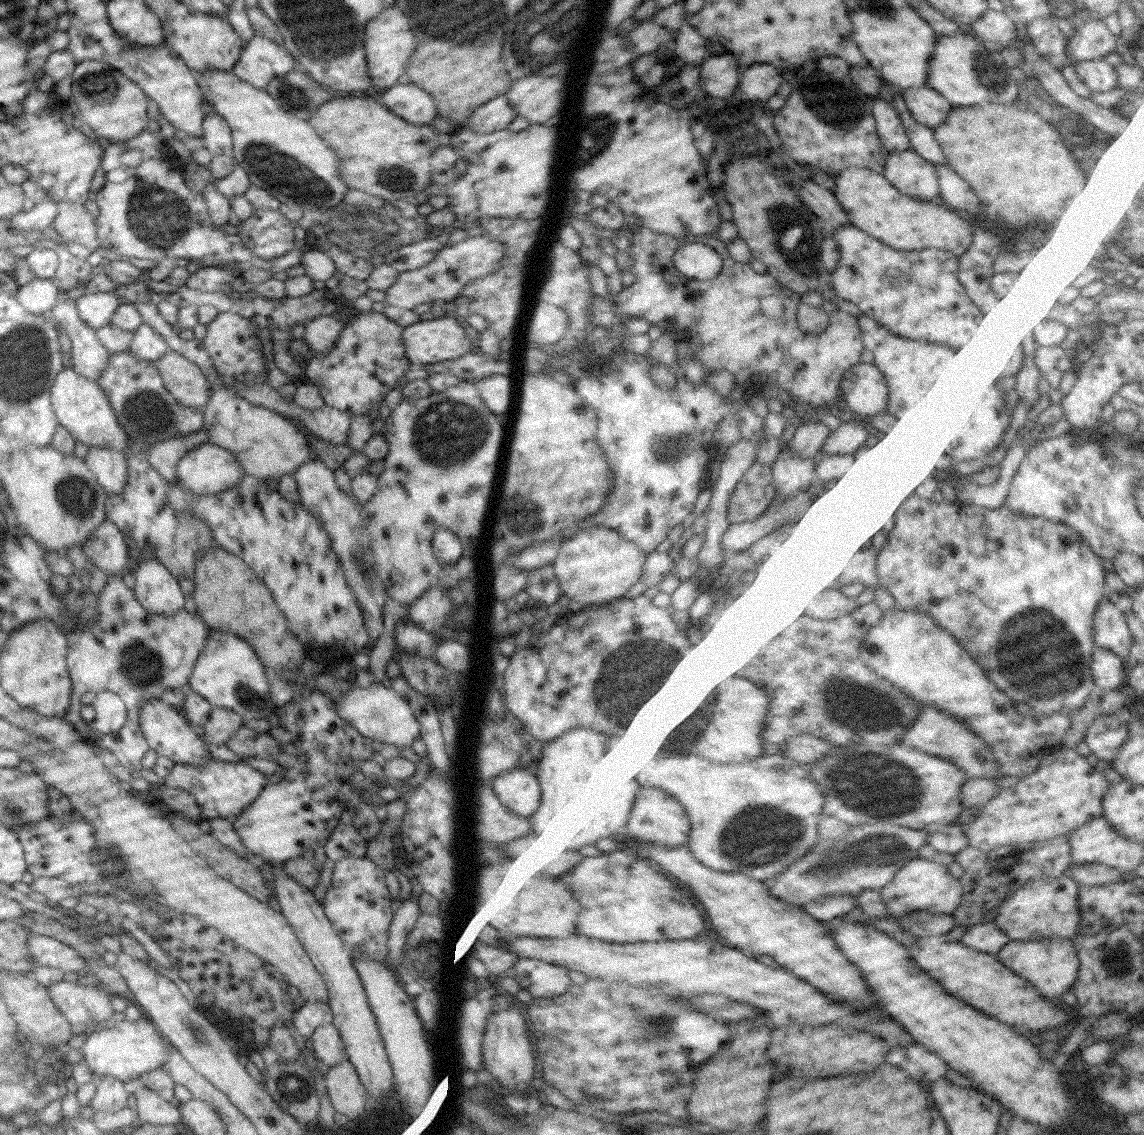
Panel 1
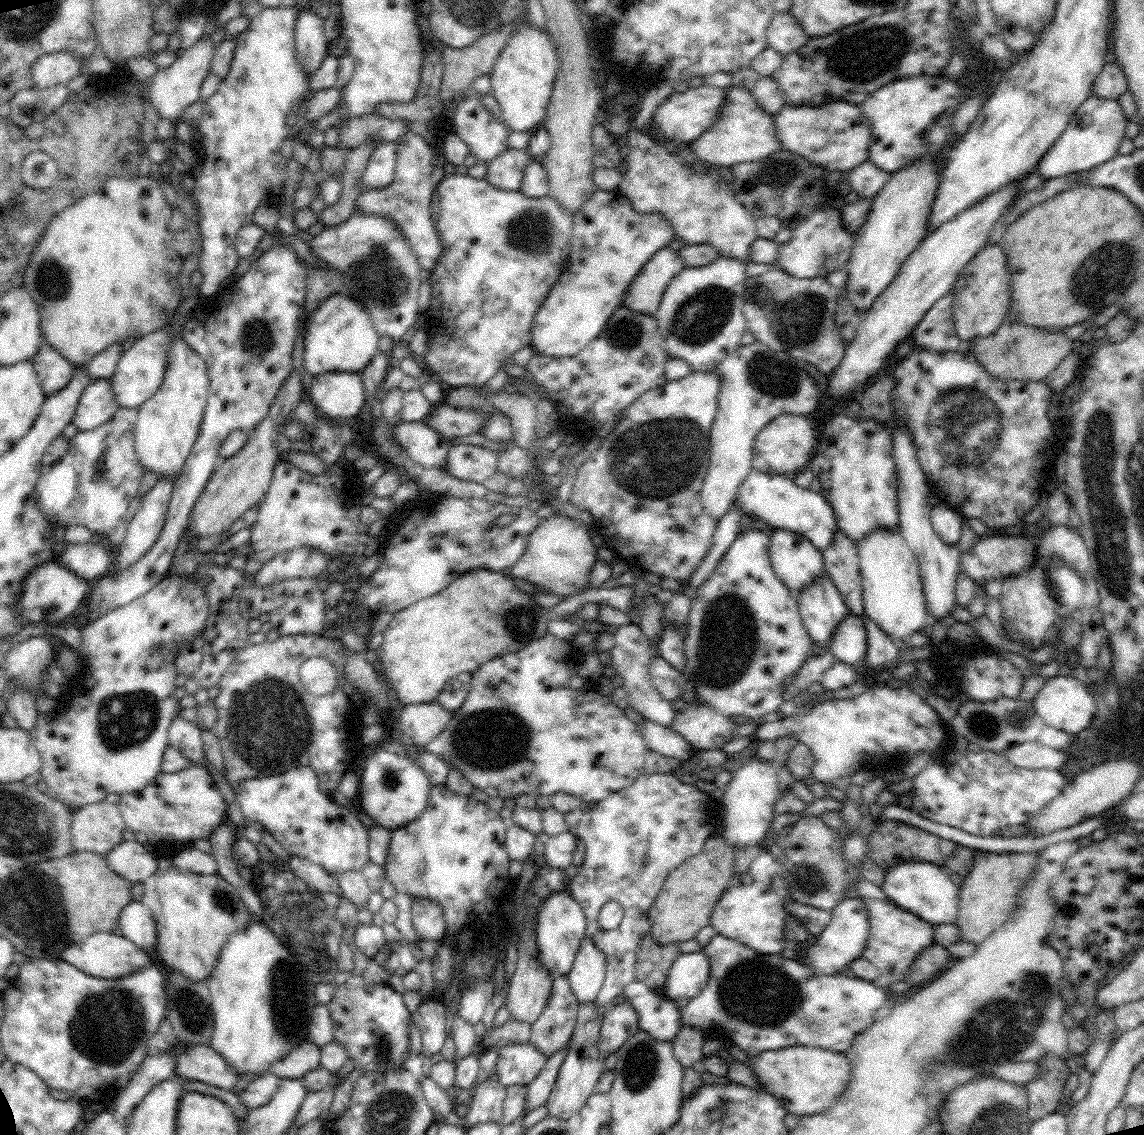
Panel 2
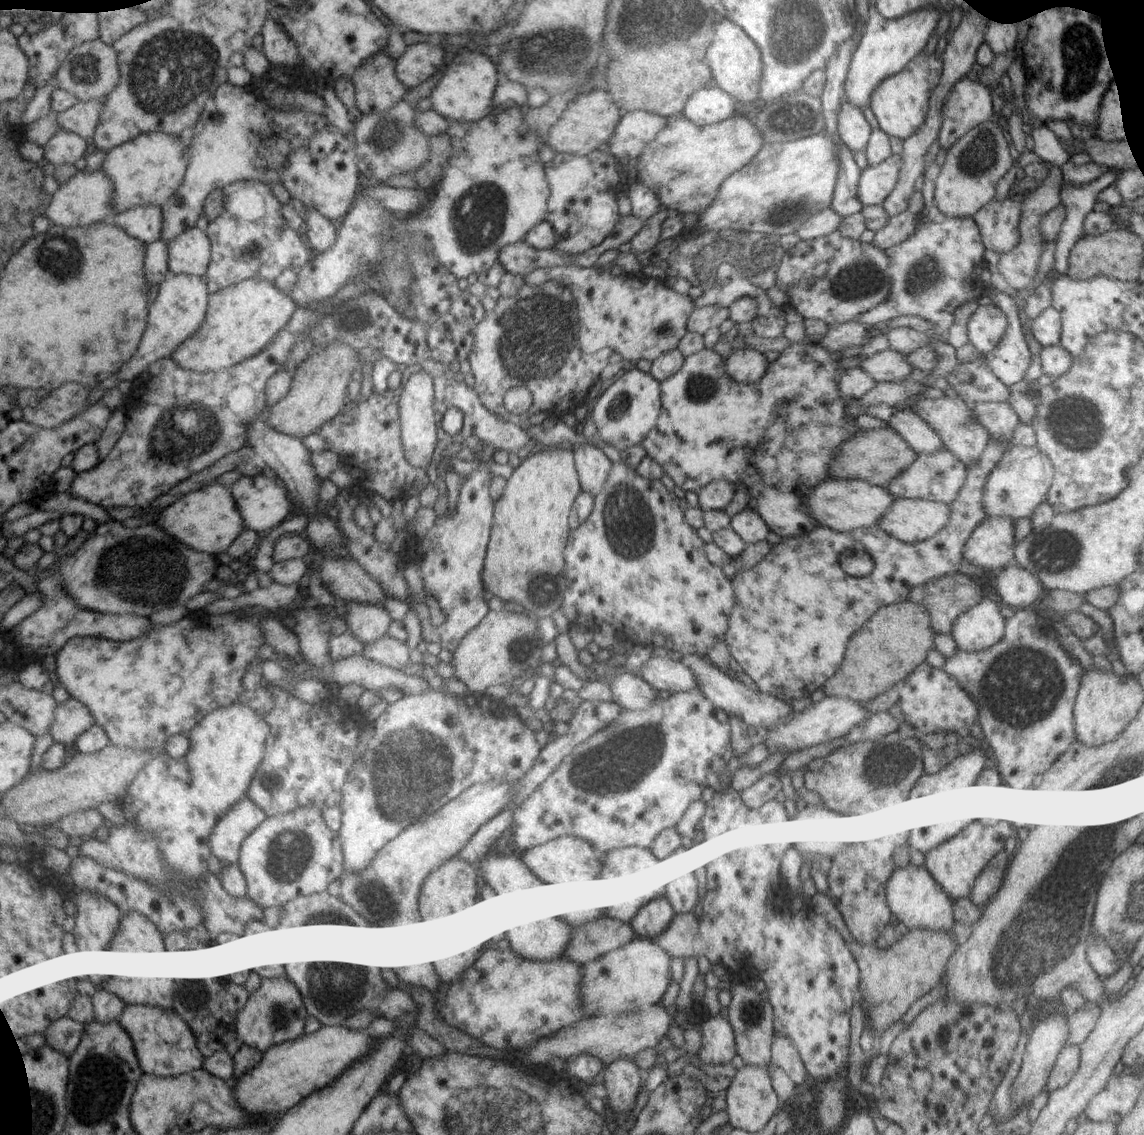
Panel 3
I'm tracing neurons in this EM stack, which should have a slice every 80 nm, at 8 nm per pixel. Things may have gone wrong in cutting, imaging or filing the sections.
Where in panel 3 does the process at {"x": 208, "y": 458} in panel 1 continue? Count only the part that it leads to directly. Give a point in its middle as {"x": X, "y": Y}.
{"x": 911, "y": 520}

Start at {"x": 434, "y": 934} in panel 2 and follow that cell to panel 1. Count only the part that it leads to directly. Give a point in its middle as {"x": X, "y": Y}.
{"x": 323, "y": 332}

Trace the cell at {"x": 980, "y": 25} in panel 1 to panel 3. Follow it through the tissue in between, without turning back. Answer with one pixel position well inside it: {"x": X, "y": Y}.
{"x": 64, "y": 148}

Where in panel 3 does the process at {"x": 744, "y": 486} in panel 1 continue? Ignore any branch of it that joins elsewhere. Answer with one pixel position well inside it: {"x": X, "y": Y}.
{"x": 369, "y": 622}

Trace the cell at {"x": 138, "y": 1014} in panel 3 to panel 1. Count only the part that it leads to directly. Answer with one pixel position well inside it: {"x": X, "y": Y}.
{"x": 1043, "y": 911}

